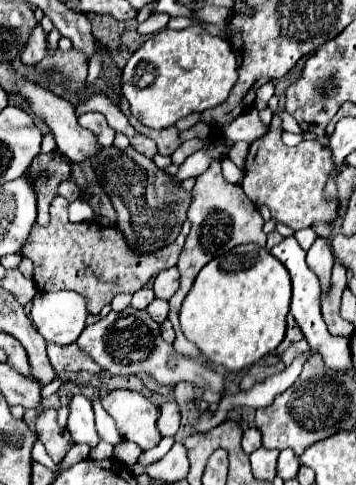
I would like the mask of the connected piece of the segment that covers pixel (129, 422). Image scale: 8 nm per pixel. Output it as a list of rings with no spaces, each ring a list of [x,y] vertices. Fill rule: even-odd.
[[[115,389],[101,399],[101,405],[115,419],[123,439],[135,441],[141,449],[151,449],[161,441],[155,425],[159,419],[159,407],[155,407],[141,393]]]

